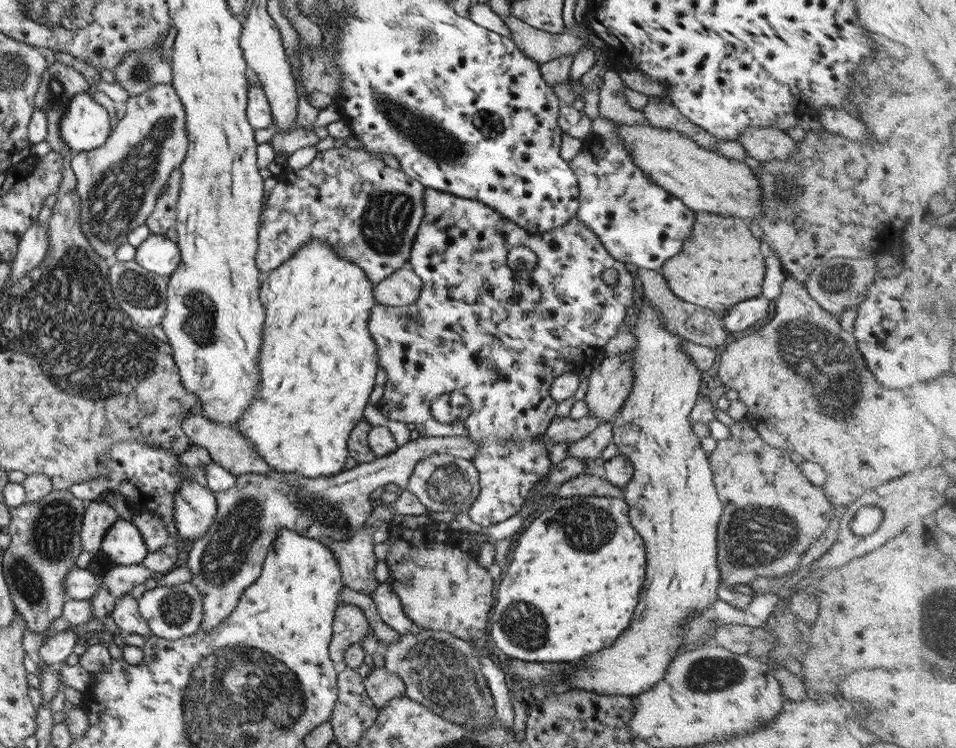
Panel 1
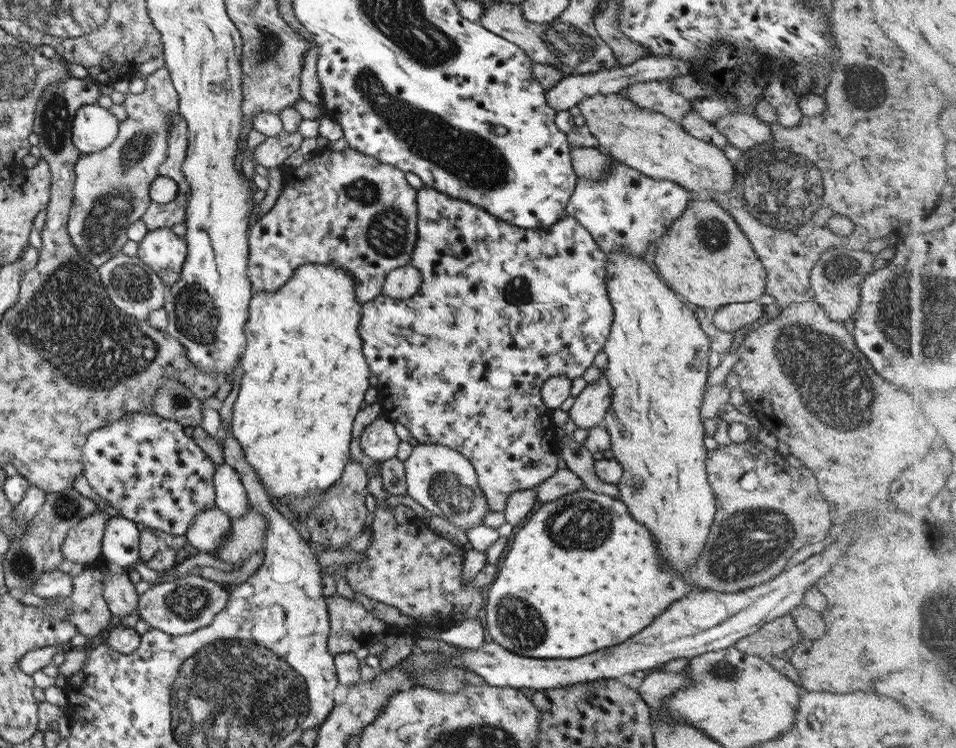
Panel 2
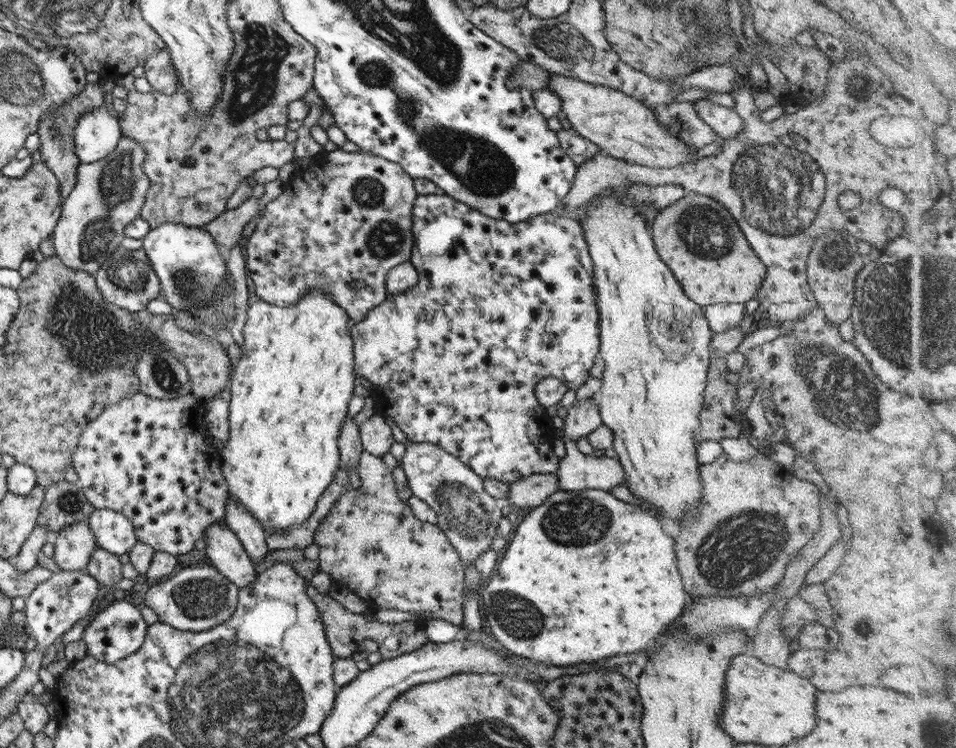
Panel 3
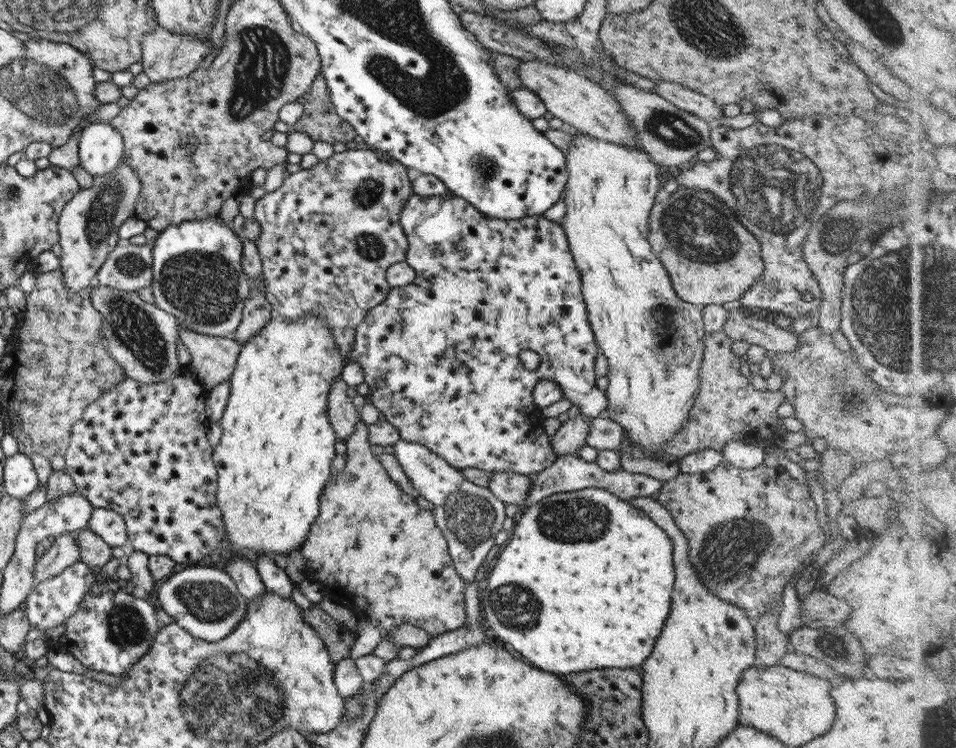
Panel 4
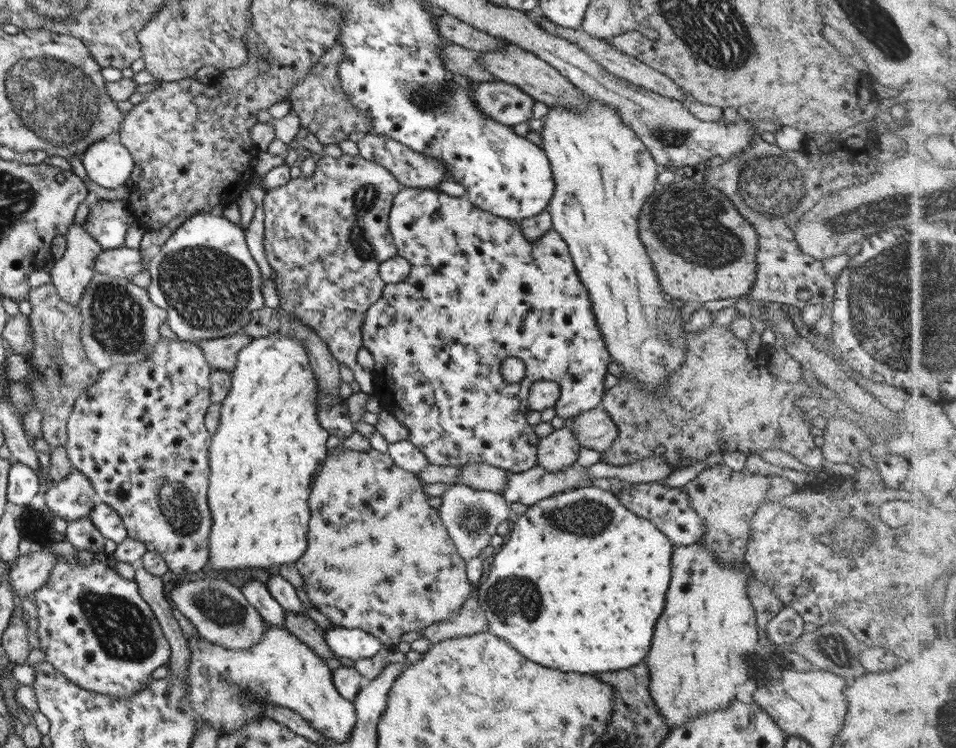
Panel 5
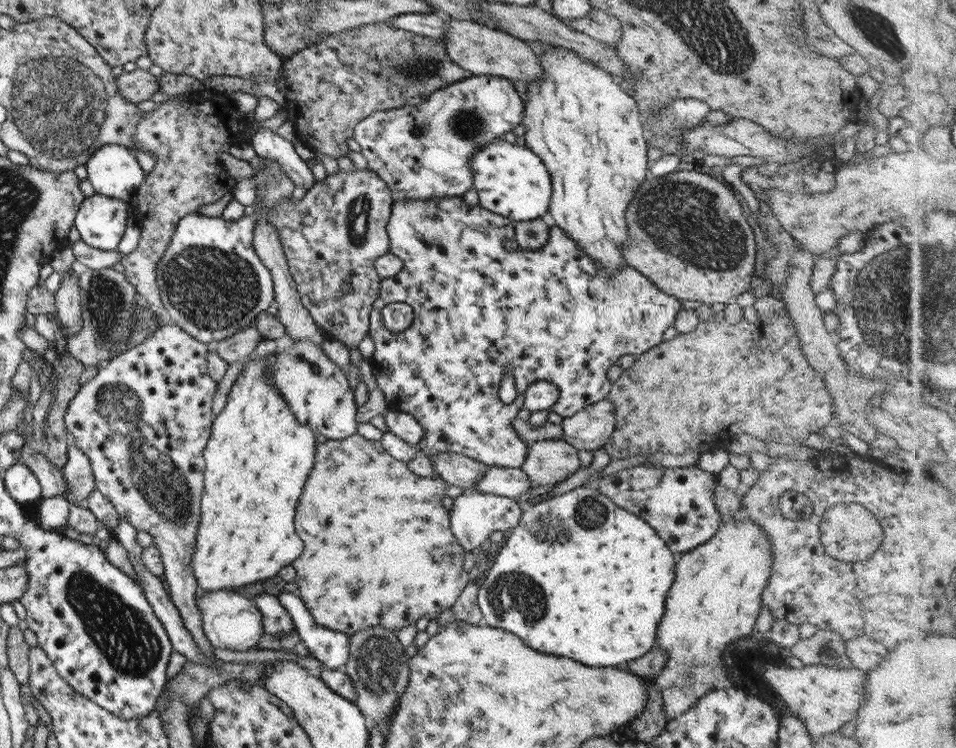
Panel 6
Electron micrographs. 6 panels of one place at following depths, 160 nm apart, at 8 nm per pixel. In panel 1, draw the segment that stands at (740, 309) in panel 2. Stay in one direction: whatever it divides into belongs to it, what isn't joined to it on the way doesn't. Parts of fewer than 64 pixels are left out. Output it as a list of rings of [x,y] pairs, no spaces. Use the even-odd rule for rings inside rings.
[[[759,295],[755,298],[742,300],[733,306],[721,316],[721,326],[729,332],[743,334],[747,326],[755,324],[757,320],[767,316],[769,310],[769,301],[767,298]]]

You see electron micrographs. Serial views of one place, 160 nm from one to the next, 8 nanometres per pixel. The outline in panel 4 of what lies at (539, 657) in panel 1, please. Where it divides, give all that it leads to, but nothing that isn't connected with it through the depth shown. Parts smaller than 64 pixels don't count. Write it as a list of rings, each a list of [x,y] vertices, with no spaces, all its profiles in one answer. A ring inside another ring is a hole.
[[[583,489],[573,492],[547,495],[545,498],[539,499],[535,504],[532,504],[530,507],[527,507],[522,511],[521,517],[519,518],[519,520],[517,520],[517,522],[513,525],[513,528],[510,530],[507,541],[497,552],[495,565],[493,566],[493,568],[491,568],[489,574],[487,574],[487,579],[485,579],[485,582],[483,582],[483,590],[479,590],[479,606],[481,606],[483,618],[487,620],[488,633],[493,638],[494,642],[500,643],[502,646],[505,646],[508,650],[510,650],[520,658],[527,658],[529,662],[533,662],[533,664],[537,666],[537,669],[541,669],[551,674],[564,675],[573,672],[578,673],[591,669],[604,669],[609,667],[619,669],[638,669],[640,664],[647,658],[647,656],[651,654],[656,638],[661,632],[661,626],[663,626],[663,622],[669,614],[669,606],[671,604],[671,600],[669,600],[669,594],[671,594],[671,588],[673,588],[673,578],[675,578],[675,574],[673,574],[673,562],[671,562],[671,550],[671,539],[641,509],[633,507],[628,500],[617,498],[614,494],[607,492],[607,490]],[[503,590],[505,590],[505,592],[509,592],[509,590],[515,590],[515,594],[519,594],[519,596],[515,598],[515,594],[511,594],[511,598],[509,598],[507,594],[503,594]]]

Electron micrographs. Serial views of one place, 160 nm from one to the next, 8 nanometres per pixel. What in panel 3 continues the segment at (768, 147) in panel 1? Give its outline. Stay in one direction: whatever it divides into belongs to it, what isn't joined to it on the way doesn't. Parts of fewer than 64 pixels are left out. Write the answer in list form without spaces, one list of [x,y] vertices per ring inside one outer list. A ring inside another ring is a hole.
[[[705,99],[691,101],[699,118],[714,131],[719,139],[731,139],[743,130],[741,117],[732,108],[717,106]]]

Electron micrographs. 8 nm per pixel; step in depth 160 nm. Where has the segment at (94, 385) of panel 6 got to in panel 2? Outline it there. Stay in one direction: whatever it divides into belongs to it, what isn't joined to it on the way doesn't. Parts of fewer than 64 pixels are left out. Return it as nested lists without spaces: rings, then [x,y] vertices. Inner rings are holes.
[[[129,413],[129,415],[121,417],[119,421],[112,422],[109,426],[93,430],[84,440],[82,456],[80,457],[82,475],[85,477],[87,485],[97,496],[107,500],[111,508],[119,510],[119,514],[123,518],[133,521],[136,525],[141,523],[145,529],[153,528],[153,530],[167,532],[171,536],[181,536],[187,530],[188,524],[192,521],[195,514],[214,504],[213,487],[215,486],[213,485],[213,476],[216,469],[215,463],[184,433],[184,428],[185,426],[178,422],[157,417],[155,414]]]

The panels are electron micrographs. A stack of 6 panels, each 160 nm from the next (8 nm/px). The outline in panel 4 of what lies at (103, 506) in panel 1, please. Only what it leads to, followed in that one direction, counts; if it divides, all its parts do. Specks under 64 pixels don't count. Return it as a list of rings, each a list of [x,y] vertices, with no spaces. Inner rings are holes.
[[[75,533],[56,535],[47,551],[36,557],[34,564],[35,584],[47,577],[59,574],[64,568],[79,561],[80,552],[76,543]]]

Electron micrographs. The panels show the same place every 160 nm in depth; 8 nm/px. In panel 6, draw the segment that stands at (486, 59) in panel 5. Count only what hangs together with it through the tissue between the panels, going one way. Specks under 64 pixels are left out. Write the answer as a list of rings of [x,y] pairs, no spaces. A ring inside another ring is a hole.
[[[445,17],[445,22],[446,34],[441,40],[447,56],[472,75],[491,75],[519,82],[532,82],[542,78],[544,70],[530,43],[471,20]]]

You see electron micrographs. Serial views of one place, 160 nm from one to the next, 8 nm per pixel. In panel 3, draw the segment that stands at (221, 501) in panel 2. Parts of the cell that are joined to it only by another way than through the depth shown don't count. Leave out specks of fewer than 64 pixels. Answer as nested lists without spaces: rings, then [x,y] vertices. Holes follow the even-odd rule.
[[[228,494],[228,499],[226,500],[226,503],[225,503],[224,516],[223,516],[222,522],[240,540],[240,543],[242,544],[242,547],[245,549],[247,556],[253,562],[257,560],[261,560],[263,556],[265,556],[268,552],[271,552],[271,551],[267,551],[267,547],[265,546],[264,540],[265,540],[266,532],[262,529],[260,522],[241,503],[238,503],[233,499],[229,499],[229,494]]]

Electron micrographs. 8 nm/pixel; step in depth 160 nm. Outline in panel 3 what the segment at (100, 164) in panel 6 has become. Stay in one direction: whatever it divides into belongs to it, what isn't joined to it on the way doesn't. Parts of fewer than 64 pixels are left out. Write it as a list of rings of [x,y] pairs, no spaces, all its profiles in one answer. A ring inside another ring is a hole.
[[[105,105],[84,112],[73,129],[74,153],[80,163],[98,161],[115,148],[120,138],[117,116],[111,116]]]

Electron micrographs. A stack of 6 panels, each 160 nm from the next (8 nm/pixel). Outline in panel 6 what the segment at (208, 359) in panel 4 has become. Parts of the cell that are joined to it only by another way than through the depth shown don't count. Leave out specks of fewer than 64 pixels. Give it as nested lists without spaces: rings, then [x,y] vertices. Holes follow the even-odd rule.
[[[247,327],[237,331],[235,335],[217,341],[215,354],[217,354],[223,362],[231,365],[231,363],[237,363],[247,358],[261,339],[261,335],[257,333],[256,329]]]

